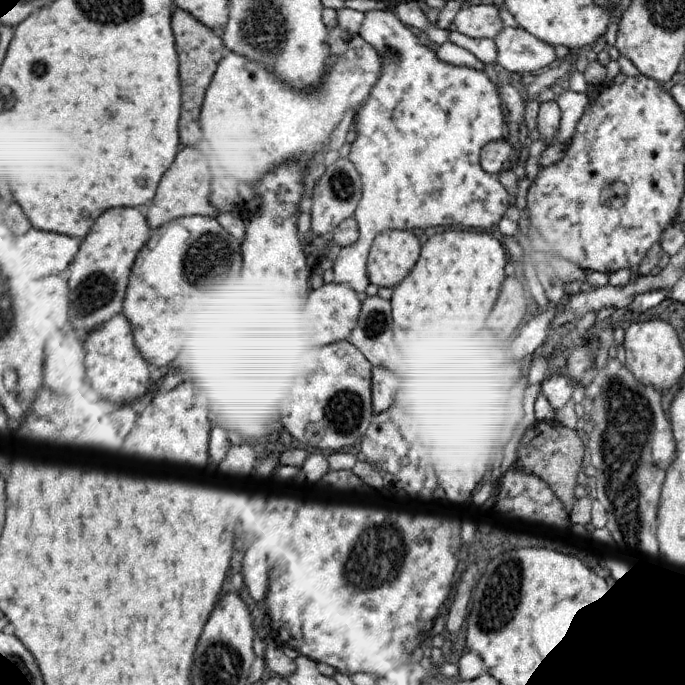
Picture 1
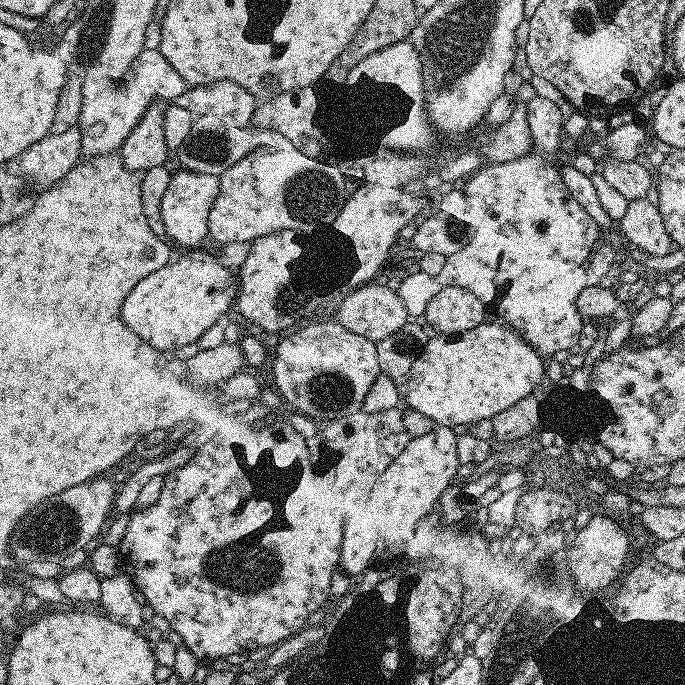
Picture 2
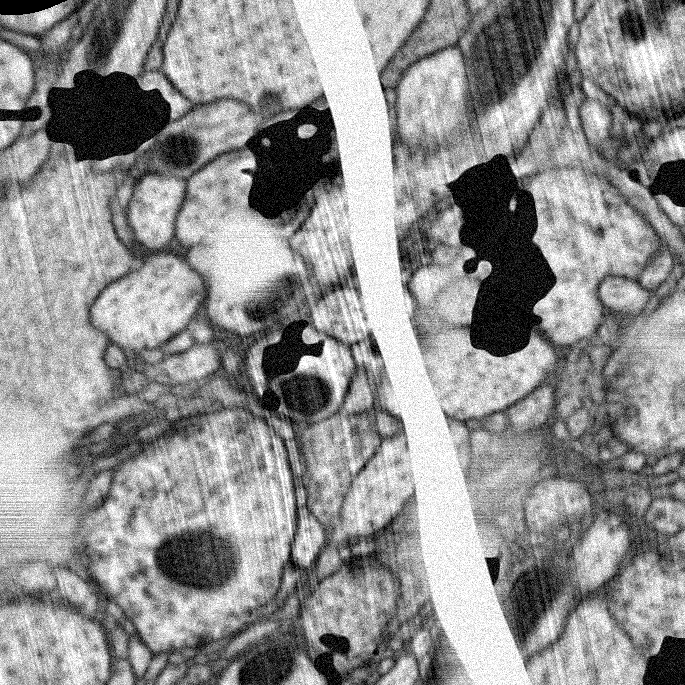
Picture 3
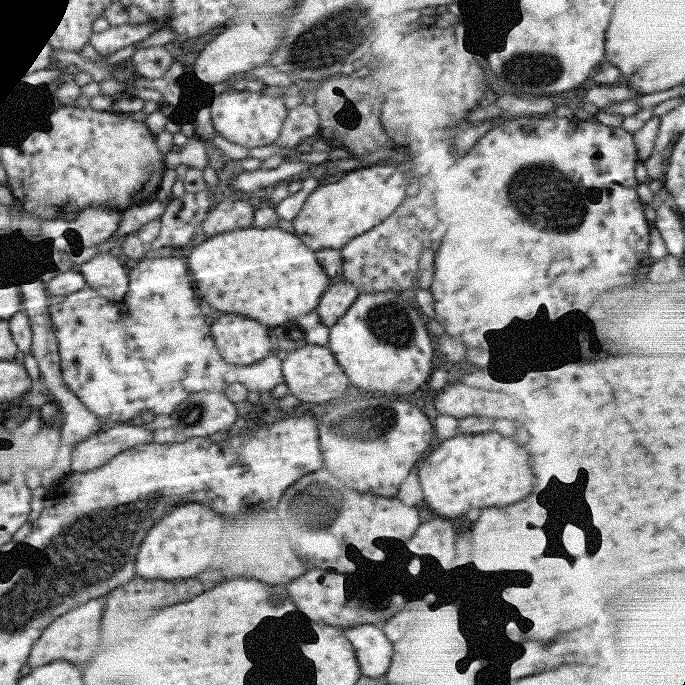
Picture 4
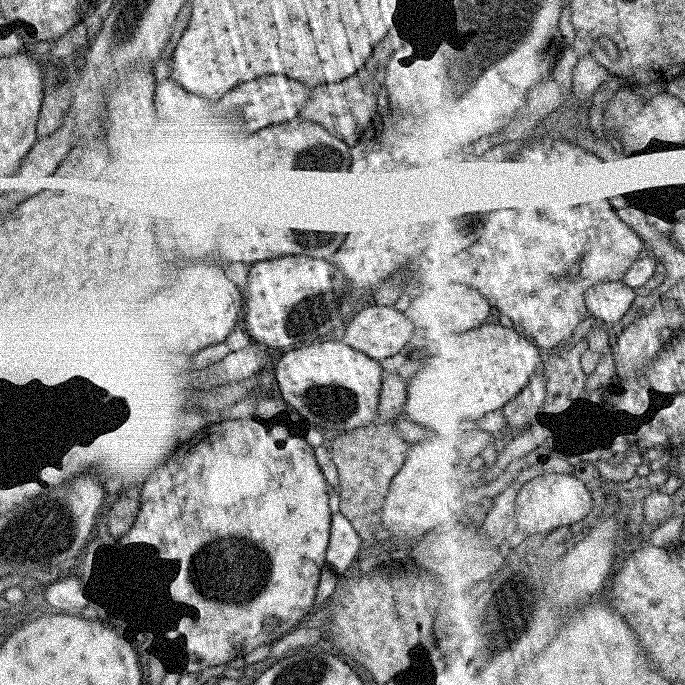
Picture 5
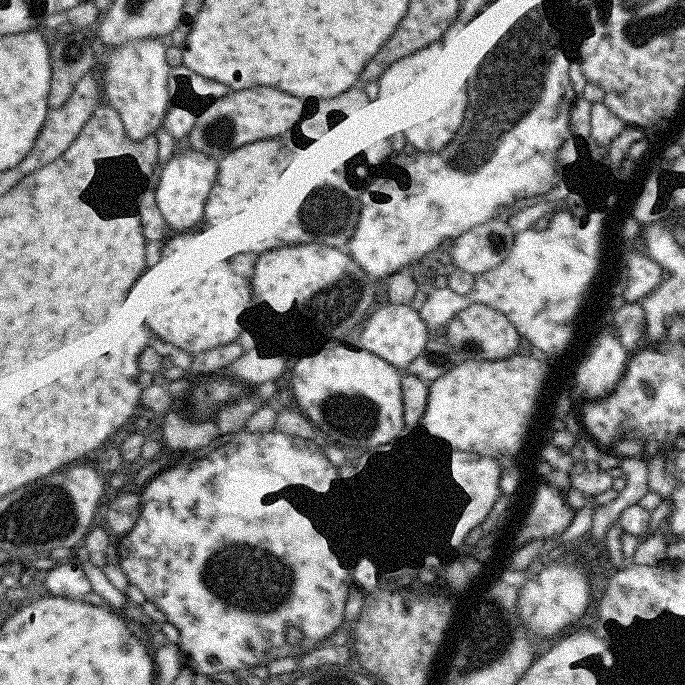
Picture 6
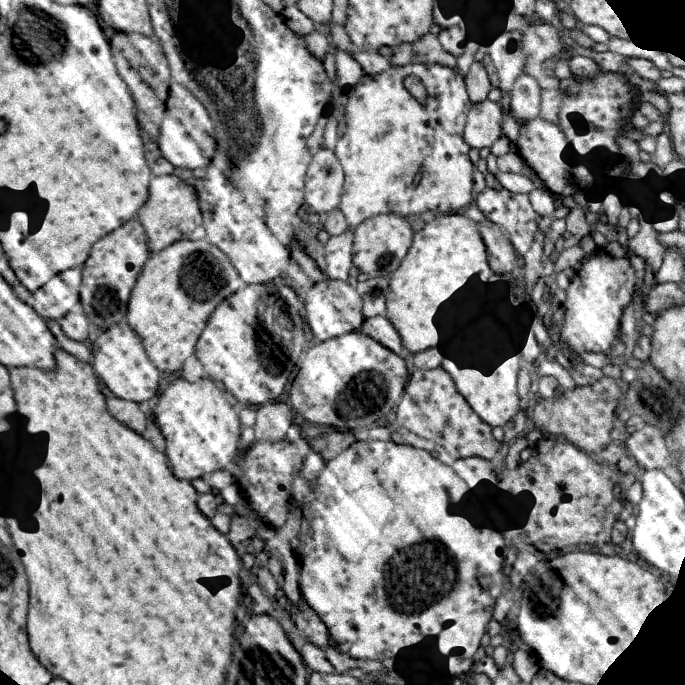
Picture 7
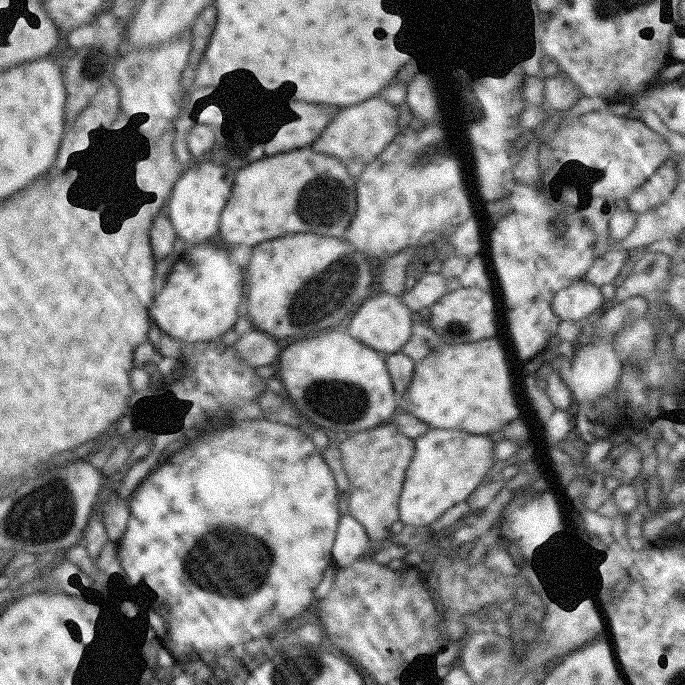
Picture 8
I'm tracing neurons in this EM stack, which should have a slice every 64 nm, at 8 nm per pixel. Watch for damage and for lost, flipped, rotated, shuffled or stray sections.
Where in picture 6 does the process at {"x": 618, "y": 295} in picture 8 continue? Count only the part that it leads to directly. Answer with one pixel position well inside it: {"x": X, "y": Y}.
{"x": 645, "y": 274}

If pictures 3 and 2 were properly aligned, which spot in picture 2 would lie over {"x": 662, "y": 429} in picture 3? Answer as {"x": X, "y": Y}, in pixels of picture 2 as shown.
{"x": 649, "y": 437}

